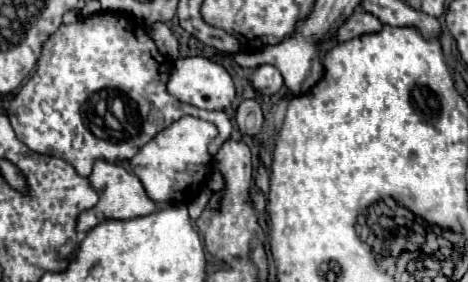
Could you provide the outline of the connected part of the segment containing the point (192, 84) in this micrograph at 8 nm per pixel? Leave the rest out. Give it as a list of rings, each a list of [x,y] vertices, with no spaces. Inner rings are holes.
[[[203,56],[175,60],[173,70],[169,74],[169,82],[167,82],[167,92],[179,98],[181,102],[187,102],[191,106],[205,108],[205,110],[225,110],[235,100],[235,86],[227,70],[221,64]]]

